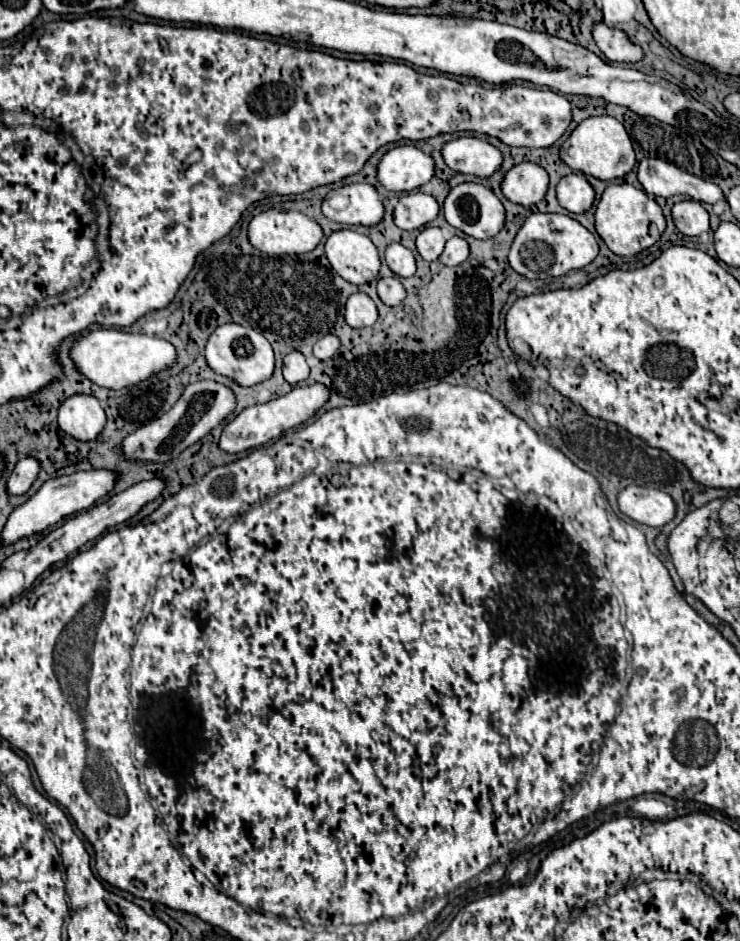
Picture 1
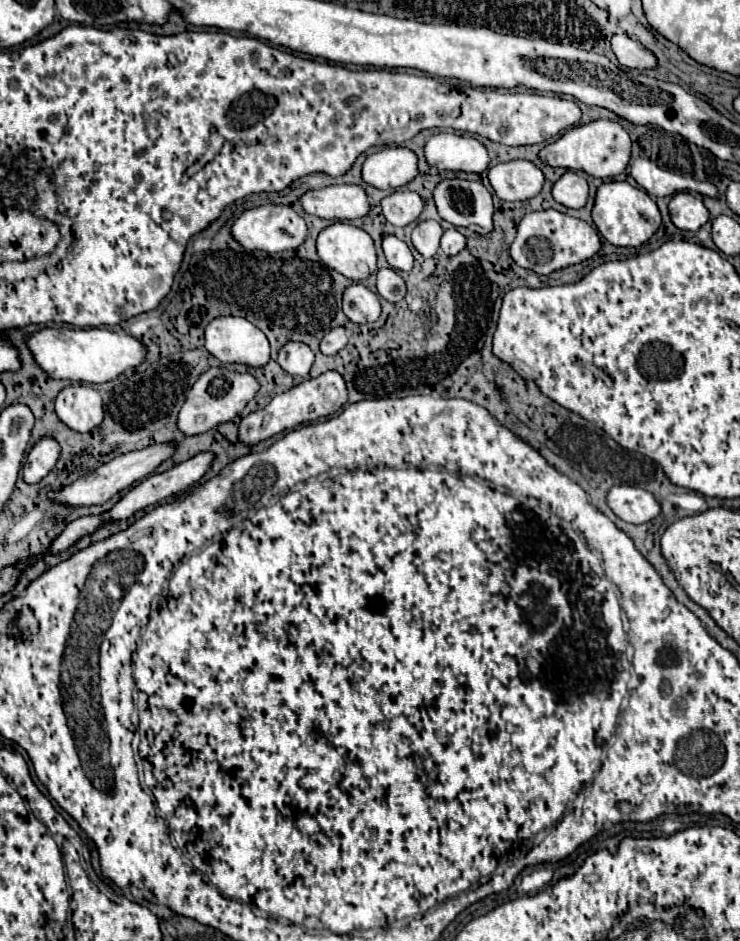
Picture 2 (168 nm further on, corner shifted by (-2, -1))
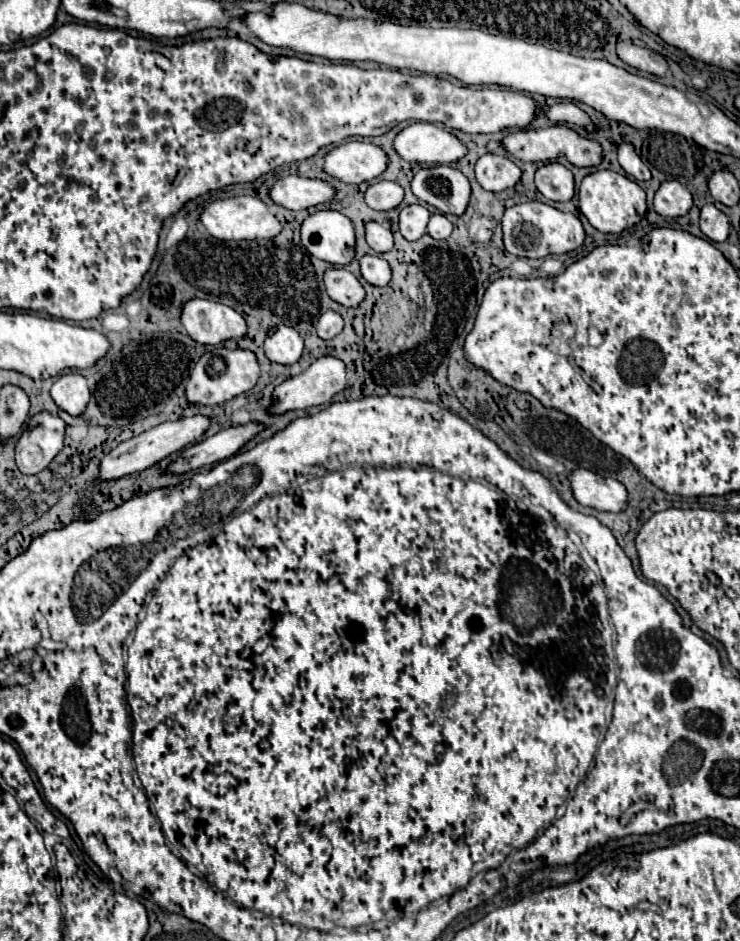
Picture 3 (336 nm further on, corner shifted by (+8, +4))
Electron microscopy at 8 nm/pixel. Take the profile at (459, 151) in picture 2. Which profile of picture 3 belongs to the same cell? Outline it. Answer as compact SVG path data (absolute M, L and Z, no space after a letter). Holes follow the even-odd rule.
M410 123L394 137L396 153L410 163L454 163L462 159L468 149L446 129L432 123Z

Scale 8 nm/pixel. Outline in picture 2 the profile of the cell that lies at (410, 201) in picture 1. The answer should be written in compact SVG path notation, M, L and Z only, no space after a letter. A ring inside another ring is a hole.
M396 190L382 200L382 212L394 226L408 226L424 210L424 200L416 192Z

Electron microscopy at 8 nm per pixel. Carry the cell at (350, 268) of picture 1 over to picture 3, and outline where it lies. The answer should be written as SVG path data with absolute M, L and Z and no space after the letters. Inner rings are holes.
M324 209L308 215L300 227L302 245L318 259L346 265L354 257L354 227L340 211Z

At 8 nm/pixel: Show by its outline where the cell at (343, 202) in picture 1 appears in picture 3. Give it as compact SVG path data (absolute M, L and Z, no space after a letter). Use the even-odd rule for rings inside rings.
M288 175L288 177L280 177L272 185L268 197L286 209L300 211L330 201L334 197L334 189L318 179Z

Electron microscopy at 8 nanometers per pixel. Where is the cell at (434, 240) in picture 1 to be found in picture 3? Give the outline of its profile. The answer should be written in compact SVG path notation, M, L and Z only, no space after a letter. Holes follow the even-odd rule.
M420 203L402 207L402 211L400 211L400 233L402 233L402 237L408 241L420 239L426 233L428 219L430 219L430 213Z

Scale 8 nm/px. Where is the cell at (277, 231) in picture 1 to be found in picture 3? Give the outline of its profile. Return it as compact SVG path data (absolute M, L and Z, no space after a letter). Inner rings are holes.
M232 197L232 199L216 199L202 213L200 221L206 231L220 241L240 241L240 239L270 239L280 233L278 219L268 211L268 207L258 197Z

